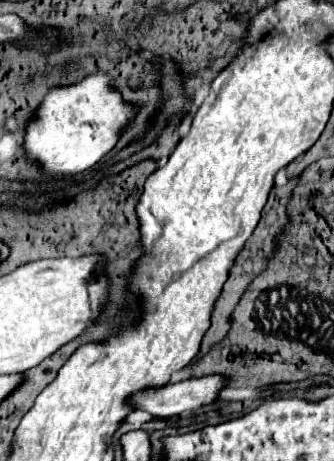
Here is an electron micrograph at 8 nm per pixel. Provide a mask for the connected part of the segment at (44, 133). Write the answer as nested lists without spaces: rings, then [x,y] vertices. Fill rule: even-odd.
[[[90,74],[90,78],[84,78],[80,84],[74,84],[72,88],[54,88],[54,90],[50,90],[50,94],[44,98],[42,106],[36,110],[36,118],[34,118],[32,122],[26,124],[24,148],[26,148],[28,158],[38,160],[38,162],[46,168],[46,174],[50,174],[50,176],[58,176],[58,174],[78,174],[78,172],[84,172],[86,168],[94,166],[94,164],[96,164],[106,152],[110,152],[110,150],[114,148],[114,144],[116,144],[116,140],[118,140],[118,132],[120,132],[120,128],[124,128],[132,116],[134,116],[134,108],[132,108],[132,104],[126,104],[126,102],[122,100],[122,96],[110,86],[110,76],[108,76],[108,74]]]

